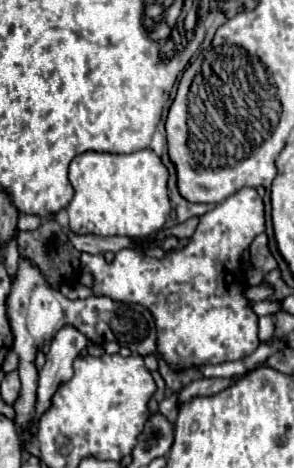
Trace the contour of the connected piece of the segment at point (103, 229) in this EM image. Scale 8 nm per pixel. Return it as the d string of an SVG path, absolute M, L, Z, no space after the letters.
M152 149L134 153L98 153L86 151L70 161L68 179L74 187L74 199L66 207L70 229L92 235L124 235L144 239L160 231L170 213L168 169Z

